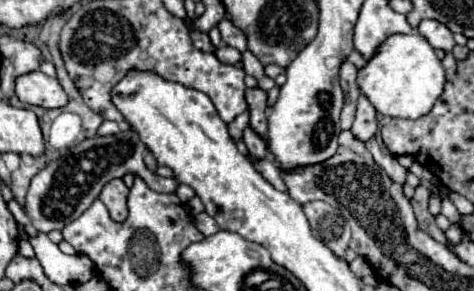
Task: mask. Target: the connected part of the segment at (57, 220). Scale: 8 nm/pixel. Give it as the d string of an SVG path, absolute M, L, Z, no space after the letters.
M123 128L117 136L103 136L103 138L95 136L81 144L71 146L65 156L47 164L29 184L25 196L25 210L33 226L45 234L51 230L61 230L63 226L79 218L93 204L93 200L99 196L101 188L109 180L123 178L127 172L131 172L133 176L141 176L145 184L155 192L175 194L179 182L175 178L161 178L155 172L147 170L143 162L145 150L147 150L145 144L131 128Z

